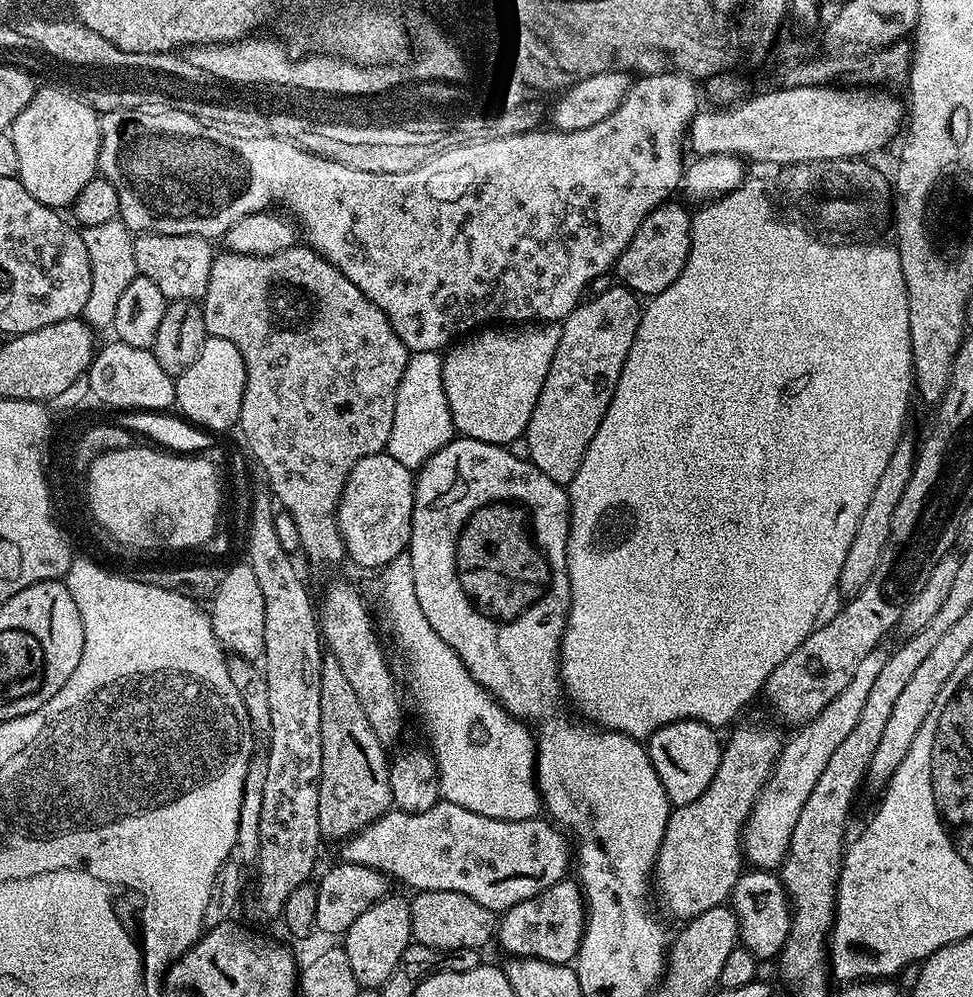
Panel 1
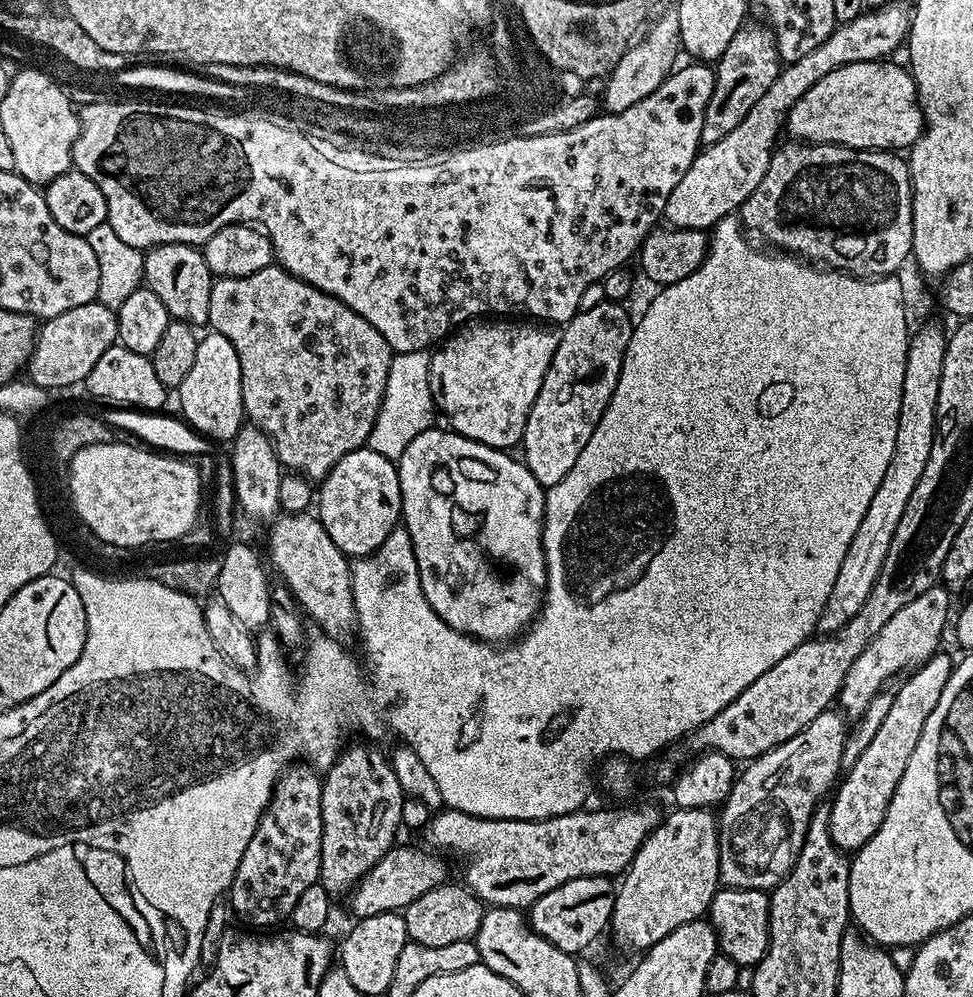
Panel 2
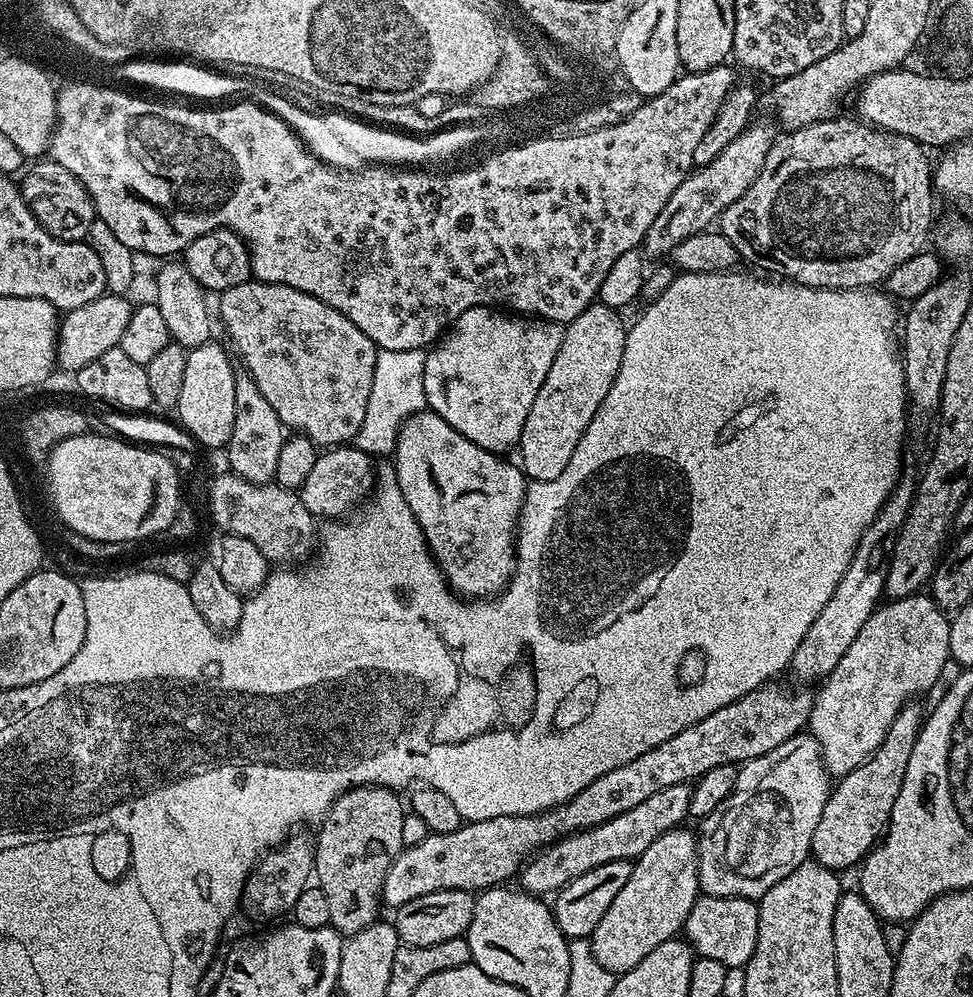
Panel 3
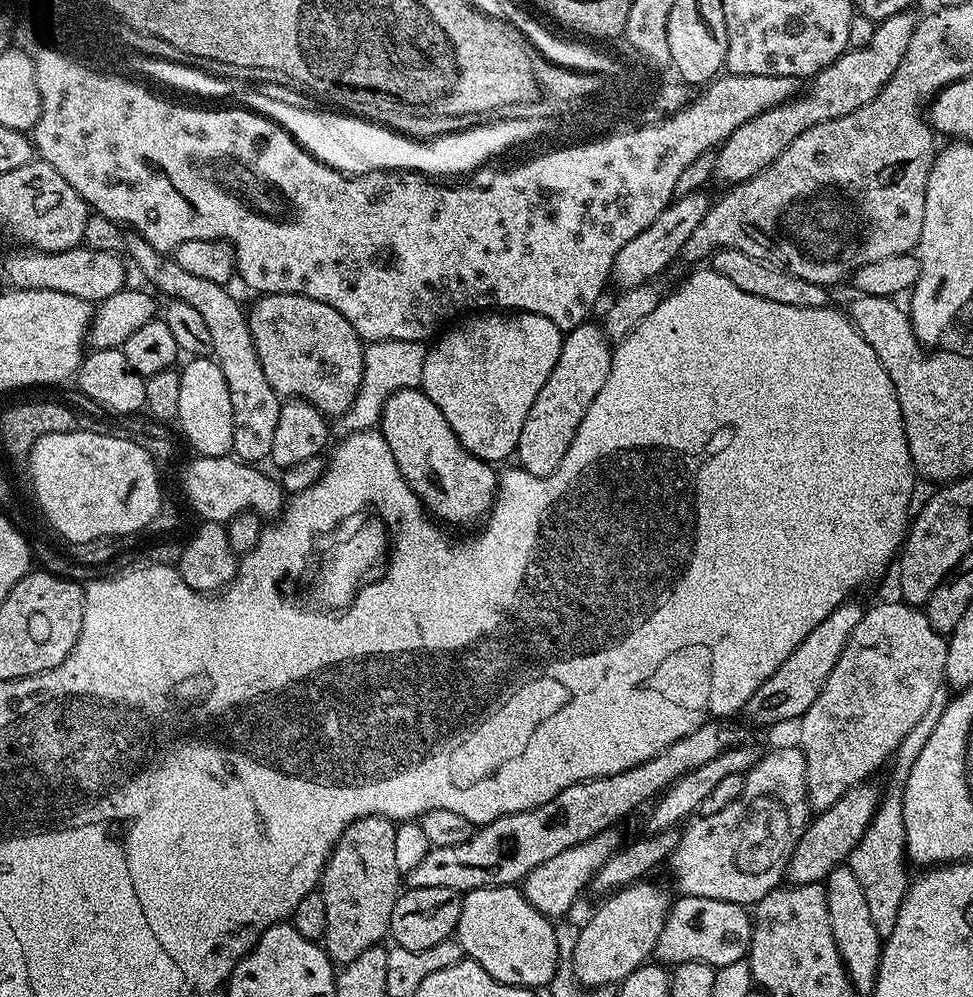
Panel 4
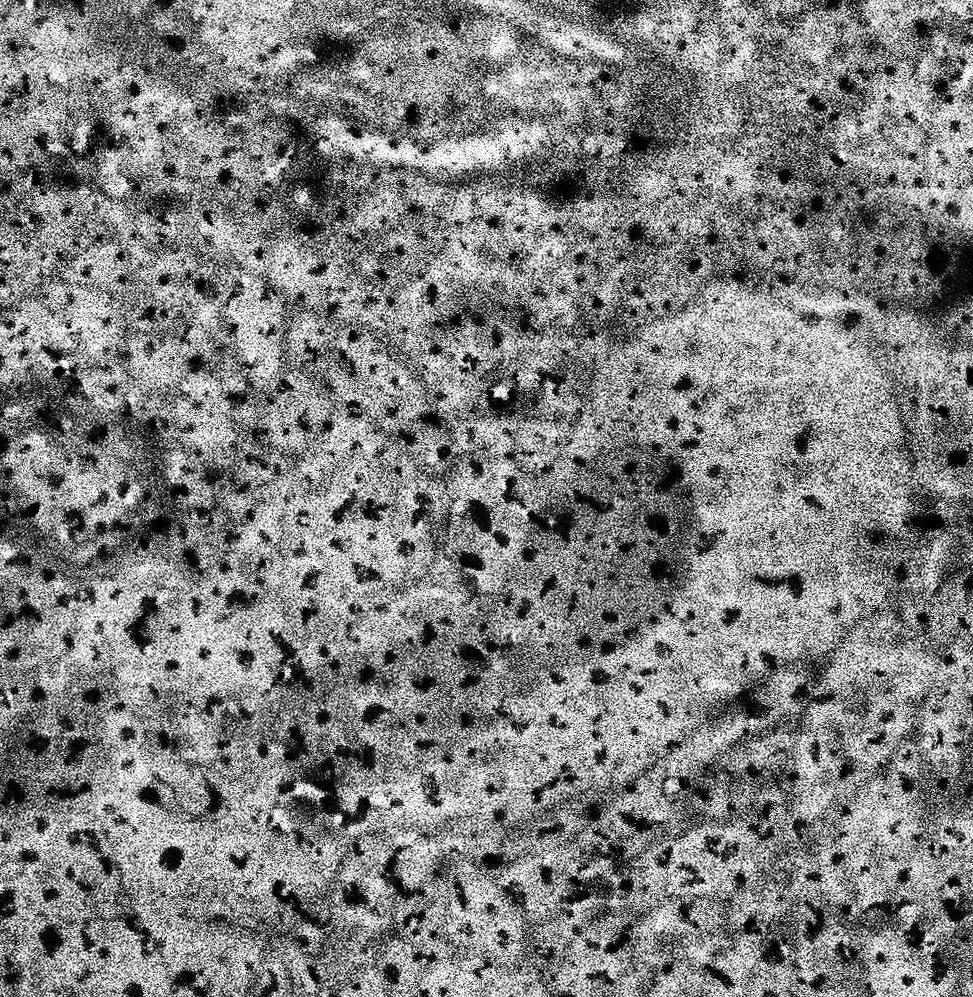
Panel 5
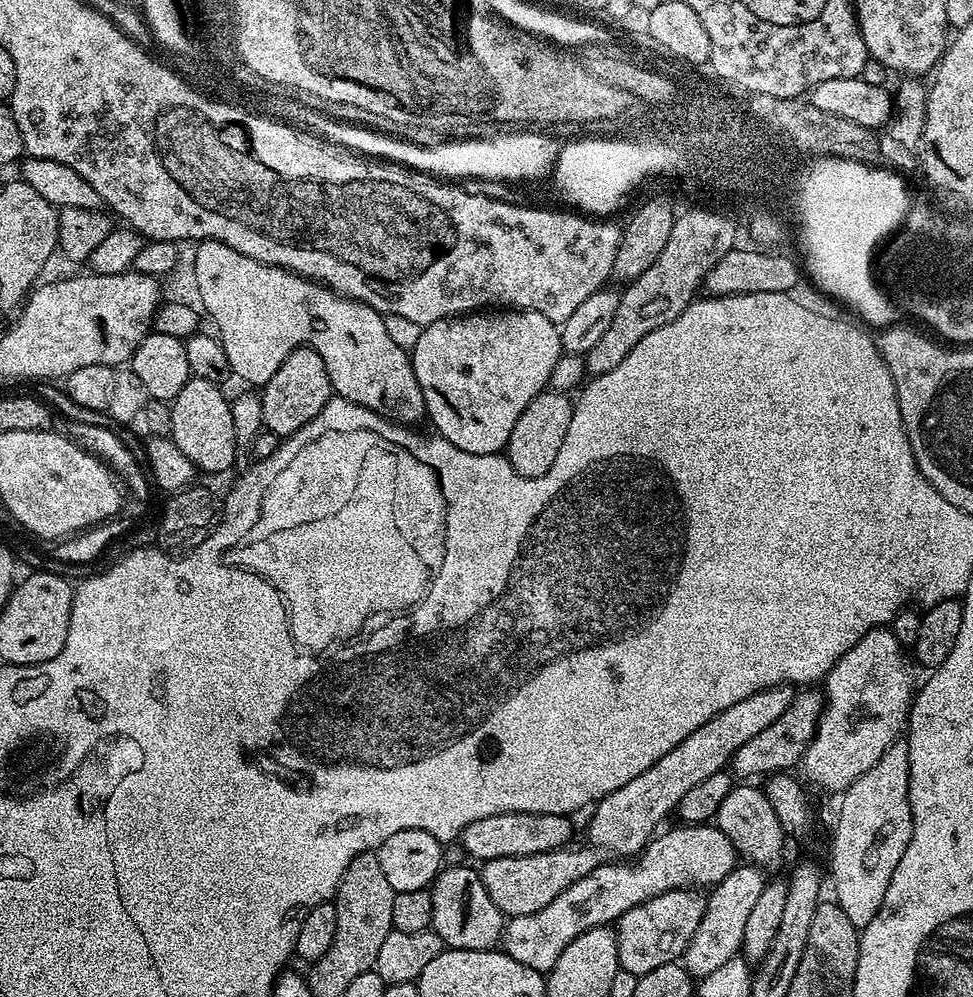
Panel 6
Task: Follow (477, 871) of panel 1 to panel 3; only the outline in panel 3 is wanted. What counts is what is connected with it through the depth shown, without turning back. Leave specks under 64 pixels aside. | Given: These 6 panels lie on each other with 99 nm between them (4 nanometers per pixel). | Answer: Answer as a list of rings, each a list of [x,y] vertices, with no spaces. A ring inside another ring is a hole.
[[[691,783],[666,786],[666,790],[650,794],[650,798],[645,798],[638,806],[626,810],[626,814],[618,814],[618,818],[610,818],[610,822],[602,822],[584,832],[570,832],[567,836],[557,838],[547,848],[540,849],[520,869],[519,887],[531,895],[543,897],[544,892],[559,892],[575,876],[586,874],[586,870],[594,866],[619,860],[635,861],[636,857],[646,850],[646,846],[650,846],[650,842],[662,838],[662,834],[670,830],[681,827],[689,819],[691,797]]]

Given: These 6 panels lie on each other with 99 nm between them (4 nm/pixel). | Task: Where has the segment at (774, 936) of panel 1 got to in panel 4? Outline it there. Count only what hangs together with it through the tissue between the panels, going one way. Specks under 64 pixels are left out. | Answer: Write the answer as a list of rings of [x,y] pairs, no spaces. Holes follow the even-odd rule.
[[[680,896],[671,901],[668,917],[662,926],[662,932],[658,934],[655,959],[665,966],[675,966],[686,961],[700,961],[716,969],[724,968],[731,962],[745,959],[752,942],[752,921],[753,917],[745,905],[714,898]]]

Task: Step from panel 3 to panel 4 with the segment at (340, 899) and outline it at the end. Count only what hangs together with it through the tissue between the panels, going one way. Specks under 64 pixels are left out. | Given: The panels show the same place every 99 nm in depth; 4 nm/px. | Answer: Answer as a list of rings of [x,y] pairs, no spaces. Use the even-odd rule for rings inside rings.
[[[364,816],[349,824],[338,838],[336,847],[328,856],[318,890],[326,902],[326,930],[322,937],[322,947],[332,959],[333,965],[343,966],[354,962],[362,950],[370,950],[389,935],[390,914],[394,910],[396,897],[402,891],[402,874],[394,862],[394,834],[396,824],[384,816]]]

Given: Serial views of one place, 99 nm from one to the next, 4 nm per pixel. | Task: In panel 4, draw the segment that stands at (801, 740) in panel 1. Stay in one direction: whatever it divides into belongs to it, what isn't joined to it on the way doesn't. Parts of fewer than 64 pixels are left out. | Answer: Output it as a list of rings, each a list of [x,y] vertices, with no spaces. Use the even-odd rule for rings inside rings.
[[[799,747],[776,748],[757,759],[744,778],[742,794],[730,806],[709,816],[697,815],[683,825],[680,841],[670,857],[672,876],[680,896],[714,898],[745,906],[755,906],[760,899],[785,879],[794,846],[810,823],[806,790],[806,758]]]

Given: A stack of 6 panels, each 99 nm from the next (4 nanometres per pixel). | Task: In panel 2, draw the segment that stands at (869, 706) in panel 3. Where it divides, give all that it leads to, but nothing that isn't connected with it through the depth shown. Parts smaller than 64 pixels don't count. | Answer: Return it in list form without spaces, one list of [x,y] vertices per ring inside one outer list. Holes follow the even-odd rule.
[[[934,586],[918,594],[914,602],[906,602],[906,606],[902,606],[902,610],[898,610],[898,614],[894,614],[894,618],[890,618],[890,622],[886,622],[878,634],[874,634],[870,646],[866,646],[866,650],[854,658],[854,666],[850,666],[846,682],[842,682],[838,708],[845,717],[860,717],[866,706],[870,706],[870,698],[885,688],[891,676],[899,677],[911,669],[919,668],[934,653],[941,651],[940,639],[944,636],[944,627],[950,624],[948,596],[949,589],[943,586]]]

